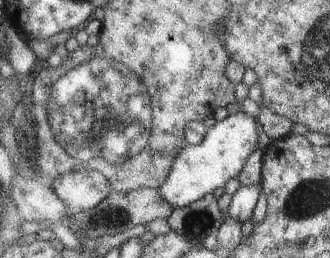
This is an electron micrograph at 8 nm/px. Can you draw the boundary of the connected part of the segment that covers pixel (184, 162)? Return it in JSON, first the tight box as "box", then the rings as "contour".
{"box":[160,111,261,209],"contour":[[[244,111],[229,115],[226,119],[215,123],[201,144],[190,144],[179,154],[171,176],[160,188],[163,198],[175,209],[183,208],[227,186],[233,178],[237,178],[245,170],[245,164],[249,162],[251,154],[261,146],[257,123],[258,119]]]}

